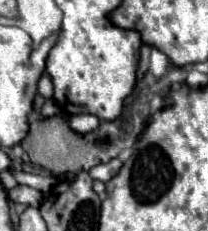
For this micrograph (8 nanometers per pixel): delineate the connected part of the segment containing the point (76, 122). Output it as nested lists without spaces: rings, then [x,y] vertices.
[[[87,113],[87,115],[73,115],[73,117],[69,117],[69,125],[77,133],[89,133],[89,131],[97,129],[99,119],[95,115],[91,115],[91,113]]]

